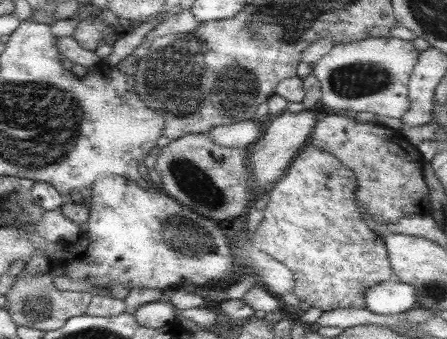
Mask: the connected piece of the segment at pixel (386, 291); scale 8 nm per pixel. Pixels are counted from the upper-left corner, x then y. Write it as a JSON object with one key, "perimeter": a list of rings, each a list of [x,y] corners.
{"perimeter":[[[395,278],[370,286],[363,299],[365,307],[374,314],[398,314],[416,304],[414,287]]]}

